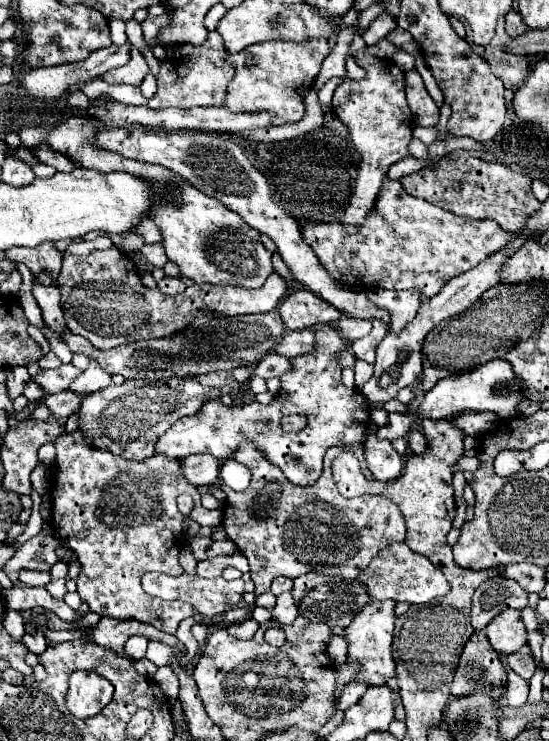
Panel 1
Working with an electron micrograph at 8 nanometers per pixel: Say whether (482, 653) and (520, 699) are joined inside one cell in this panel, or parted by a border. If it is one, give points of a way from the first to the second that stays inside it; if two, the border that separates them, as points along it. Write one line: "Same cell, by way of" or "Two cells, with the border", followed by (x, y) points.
Two cells, with the border (498, 653), (499, 659), (501, 660), (501, 662), (503, 662), (503, 666), (507, 668), (507, 705)

